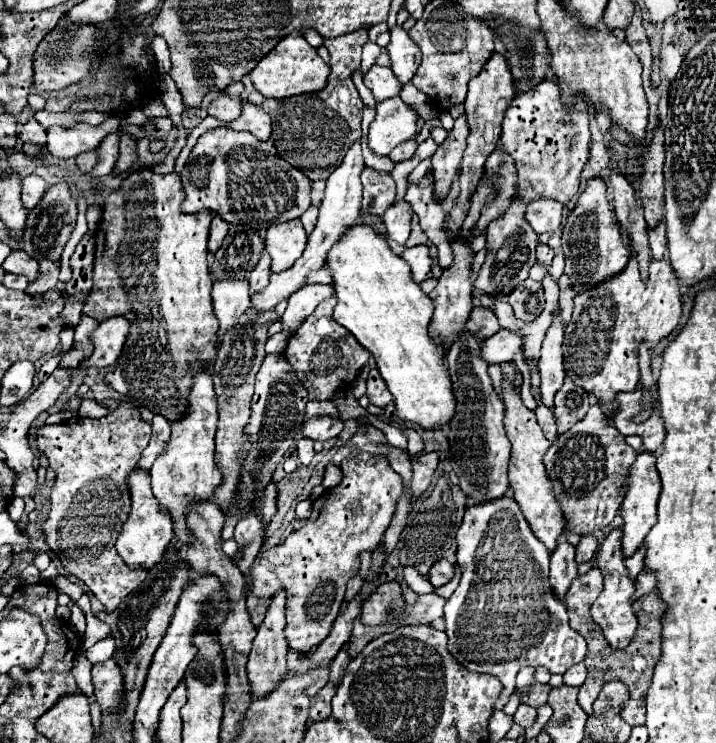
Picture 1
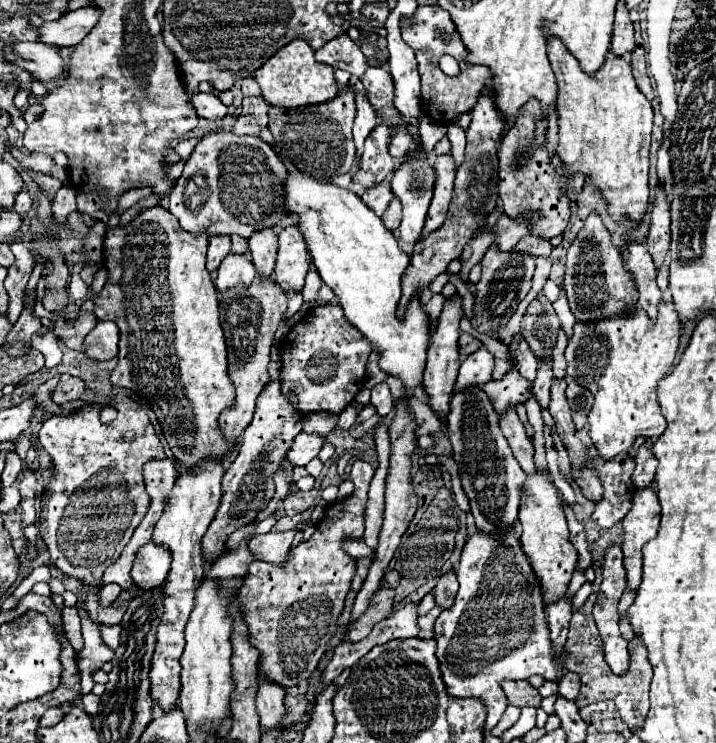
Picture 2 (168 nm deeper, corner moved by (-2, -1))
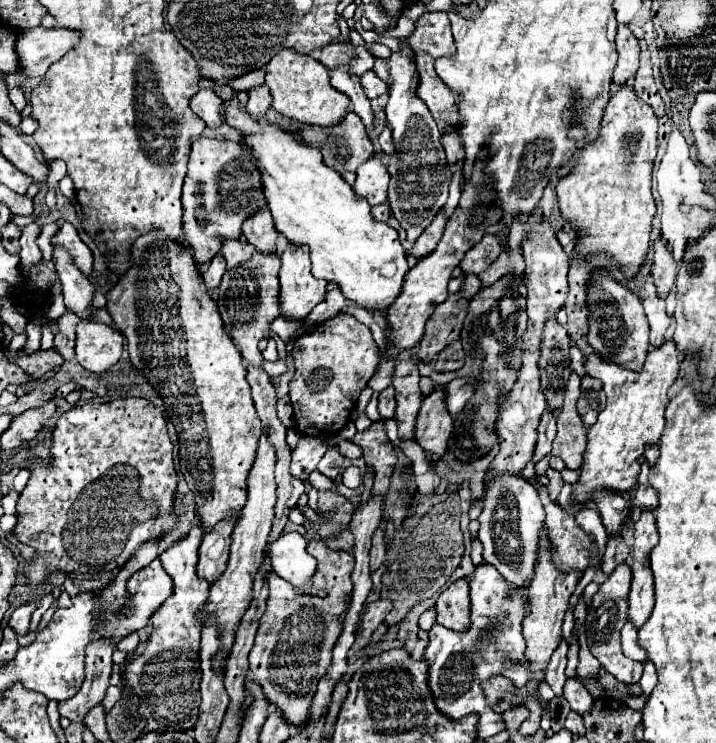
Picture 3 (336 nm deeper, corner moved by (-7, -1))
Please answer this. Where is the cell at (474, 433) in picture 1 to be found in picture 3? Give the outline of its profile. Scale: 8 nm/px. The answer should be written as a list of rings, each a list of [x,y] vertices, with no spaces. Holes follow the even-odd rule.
[[[505,475],[487,481],[483,497],[483,511],[479,515],[479,541],[483,543],[483,559],[503,575],[515,589],[527,589],[535,573],[535,557],[539,551],[539,537],[543,531],[545,511],[535,487],[523,477]]]

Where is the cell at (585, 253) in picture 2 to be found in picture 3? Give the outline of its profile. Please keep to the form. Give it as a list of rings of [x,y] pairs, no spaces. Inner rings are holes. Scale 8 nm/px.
[[[597,271],[589,289],[589,343],[601,359],[611,361],[615,365],[623,365],[623,369],[639,371],[649,353],[649,323],[643,311],[641,301],[635,293],[625,289],[621,283],[613,281],[607,271]]]

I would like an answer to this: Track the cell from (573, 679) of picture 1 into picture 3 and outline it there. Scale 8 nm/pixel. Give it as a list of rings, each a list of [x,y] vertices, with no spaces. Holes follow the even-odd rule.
[[[567,679],[563,697],[569,701],[571,709],[573,709],[575,713],[579,713],[579,715],[585,715],[587,709],[591,709],[591,705],[593,705],[593,697],[591,697],[589,691],[581,685],[579,679]]]

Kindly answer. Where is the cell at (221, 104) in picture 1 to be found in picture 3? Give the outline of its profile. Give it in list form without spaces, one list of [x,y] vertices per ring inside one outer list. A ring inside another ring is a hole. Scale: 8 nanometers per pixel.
[[[199,89],[199,93],[189,101],[189,107],[197,117],[205,121],[207,127],[219,127],[223,121],[223,99],[219,99],[211,89]]]

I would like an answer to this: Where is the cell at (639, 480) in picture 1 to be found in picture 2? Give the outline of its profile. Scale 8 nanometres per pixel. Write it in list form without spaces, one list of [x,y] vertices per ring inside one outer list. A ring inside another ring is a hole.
[[[654,487],[636,489],[632,509],[622,519],[624,525],[624,567],[628,571],[628,587],[638,589],[642,581],[642,547],[658,533],[660,505]]]

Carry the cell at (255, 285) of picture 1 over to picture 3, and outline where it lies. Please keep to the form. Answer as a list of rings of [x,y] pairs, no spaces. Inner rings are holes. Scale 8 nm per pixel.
[[[267,207],[261,209],[261,213],[253,213],[245,223],[243,223],[243,235],[247,241],[261,253],[275,253],[275,239],[277,231],[273,225],[271,211]]]

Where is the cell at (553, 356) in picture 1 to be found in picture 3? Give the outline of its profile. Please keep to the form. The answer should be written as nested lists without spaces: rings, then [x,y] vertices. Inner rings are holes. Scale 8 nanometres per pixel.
[[[601,489],[599,493],[595,493],[595,505],[599,509],[599,515],[603,519],[607,533],[613,537],[621,535],[623,525],[629,519],[629,513],[627,513],[629,501],[621,493],[611,493]]]

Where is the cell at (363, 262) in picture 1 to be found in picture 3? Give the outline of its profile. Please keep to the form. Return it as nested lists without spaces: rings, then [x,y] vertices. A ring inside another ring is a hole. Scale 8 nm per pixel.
[[[225,107],[225,121],[243,135],[241,145],[251,151],[251,157],[255,157],[255,165],[261,173],[263,195],[273,213],[275,229],[283,233],[293,245],[309,247],[313,277],[335,283],[343,291],[343,295],[355,301],[359,307],[371,307],[385,315],[387,307],[399,297],[403,277],[409,269],[397,231],[391,229],[387,223],[379,223],[371,217],[369,203],[361,197],[355,197],[351,185],[347,185],[335,169],[323,163],[323,155],[319,149],[303,145],[301,141],[297,141],[295,135],[281,129],[279,125],[253,119],[241,107]]]

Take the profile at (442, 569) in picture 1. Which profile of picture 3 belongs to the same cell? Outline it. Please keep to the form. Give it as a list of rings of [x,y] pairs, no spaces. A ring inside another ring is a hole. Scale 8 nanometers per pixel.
[[[459,579],[449,589],[445,589],[435,605],[437,623],[451,629],[463,631],[471,627],[471,599],[469,599],[469,583],[467,579]]]

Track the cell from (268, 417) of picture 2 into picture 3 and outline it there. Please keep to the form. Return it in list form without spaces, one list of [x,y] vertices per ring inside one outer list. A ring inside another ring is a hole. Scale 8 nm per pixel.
[[[227,517],[225,521],[219,521],[211,533],[203,535],[203,541],[199,545],[197,575],[203,577],[207,583],[217,581],[217,577],[227,567],[227,553],[229,553],[227,543],[235,523],[237,523],[235,517]]]

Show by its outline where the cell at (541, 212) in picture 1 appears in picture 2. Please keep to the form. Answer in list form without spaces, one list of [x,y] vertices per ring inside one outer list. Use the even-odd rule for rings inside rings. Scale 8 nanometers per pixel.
[[[502,215],[500,221],[496,223],[496,233],[498,233],[496,243],[500,251],[510,251],[522,237],[530,235],[530,229],[526,229],[526,221],[514,221],[514,217],[508,219],[506,215]]]

